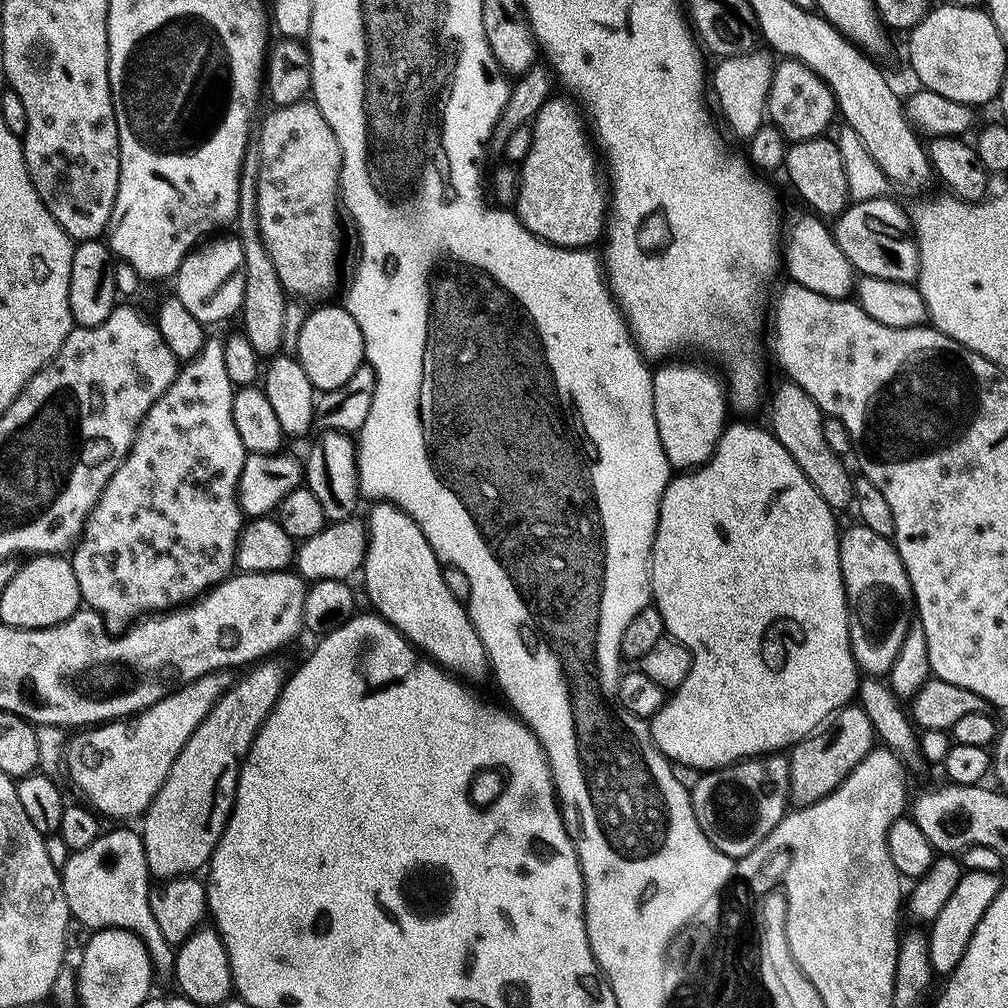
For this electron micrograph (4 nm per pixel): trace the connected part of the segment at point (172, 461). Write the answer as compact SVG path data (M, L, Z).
M208 338L205 339L204 348L199 355L187 361L177 371L171 386L152 403L148 413L139 422L132 449L128 451L128 456L120 463L118 470L112 475L110 482L104 488L100 501L92 509L87 520L84 521L82 539L77 543L70 556L72 569L78 578L80 599L91 611L100 613L101 617L104 618L121 616L124 620L129 619L128 621L133 618L143 617L145 614L160 614L165 610L187 605L197 599L205 590L219 584L221 580L227 580L229 576L233 575L236 568L236 545L246 524L246 516L237 499L237 484L243 472L246 449L242 438L238 438L238 426L234 426L234 414L232 413L233 395L234 385L230 374L226 370L224 340Z

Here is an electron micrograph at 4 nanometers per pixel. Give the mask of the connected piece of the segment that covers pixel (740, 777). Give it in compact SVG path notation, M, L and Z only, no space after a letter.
M769 754L745 758L723 768L705 771L690 795L696 821L708 841L727 856L749 856L789 811L788 756Z

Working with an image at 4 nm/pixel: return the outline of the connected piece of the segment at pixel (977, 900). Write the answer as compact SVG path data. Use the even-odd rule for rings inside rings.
M965 871L950 896L946 898L946 906L942 906L942 910L938 910L938 914L930 921L930 927L926 932L929 942L929 962L937 977L947 977L956 969L958 962L962 962L962 954L966 954L966 946L970 946L974 930L978 930L978 922L982 922L982 914L990 910L990 902L994 902L994 898L1000 892L1002 887L1000 878L992 872Z

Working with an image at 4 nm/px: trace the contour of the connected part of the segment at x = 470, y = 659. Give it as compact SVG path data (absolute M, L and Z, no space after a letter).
M376 502L372 513L366 516L368 529L368 549L364 555L364 592L373 604L375 615L393 624L405 640L425 657L446 669L449 673L463 676L472 674L480 676L489 671L488 654L482 646L482 638L478 638L478 630L474 630L472 619L468 616L465 601L452 593L450 585L444 581L445 569L434 554L430 542L426 542L426 534L416 521L403 508L391 502Z

